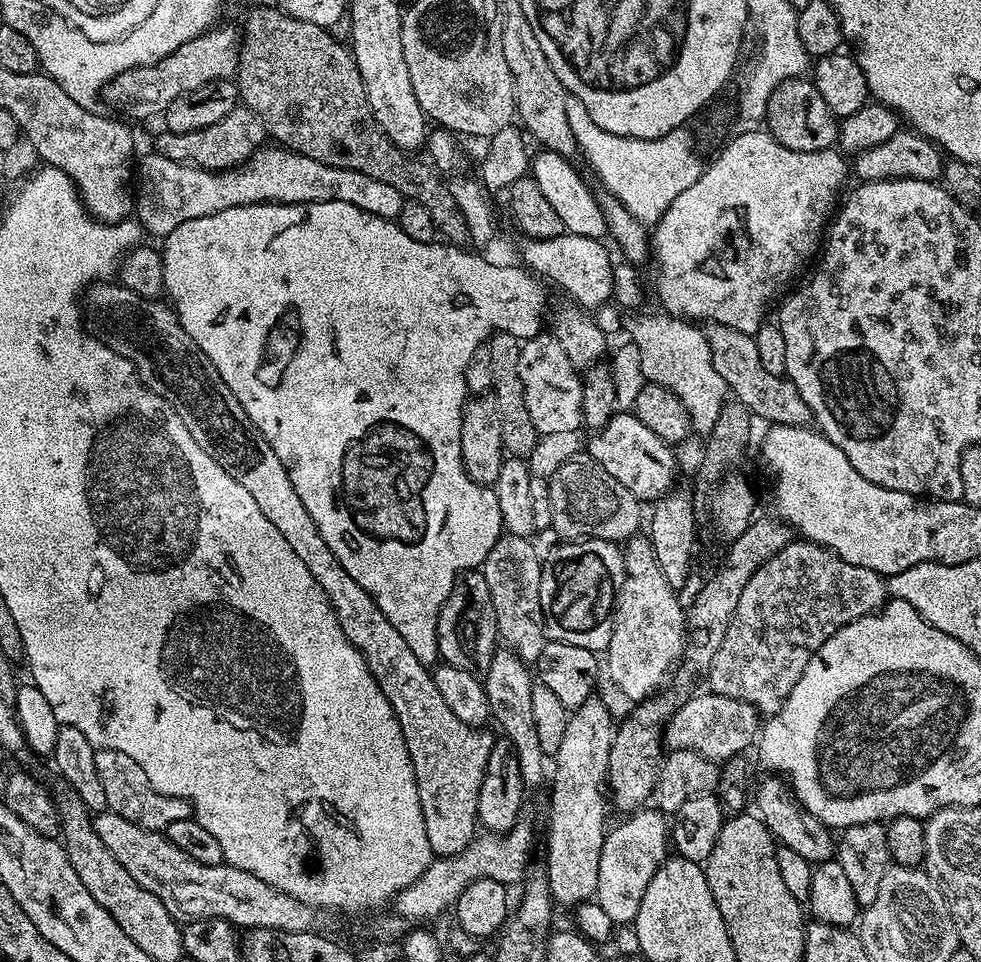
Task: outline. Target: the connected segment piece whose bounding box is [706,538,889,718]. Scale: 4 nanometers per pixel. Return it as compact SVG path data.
M793 539L792 543L774 554L770 562L758 566L754 578L746 582L746 590L742 590L742 598L738 598L738 610L726 630L726 638L722 638L722 646L718 646L718 654L714 654L714 662L706 673L707 687L726 698L738 698L754 706L761 717L772 716L780 709L782 702L786 702L790 690L794 690L794 682L802 678L802 670L806 670L810 658L822 642L826 642L826 638L842 626L880 611L888 599L885 577L874 570L854 566L811 540Z

